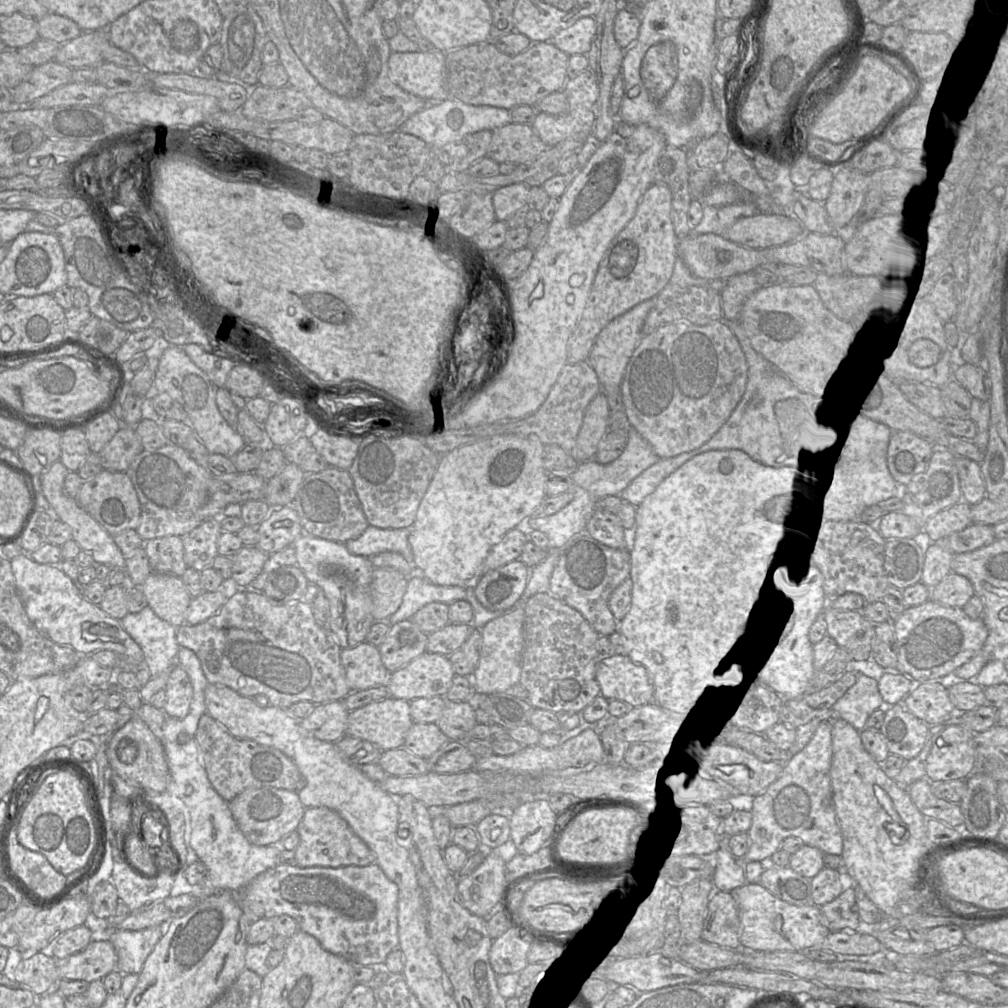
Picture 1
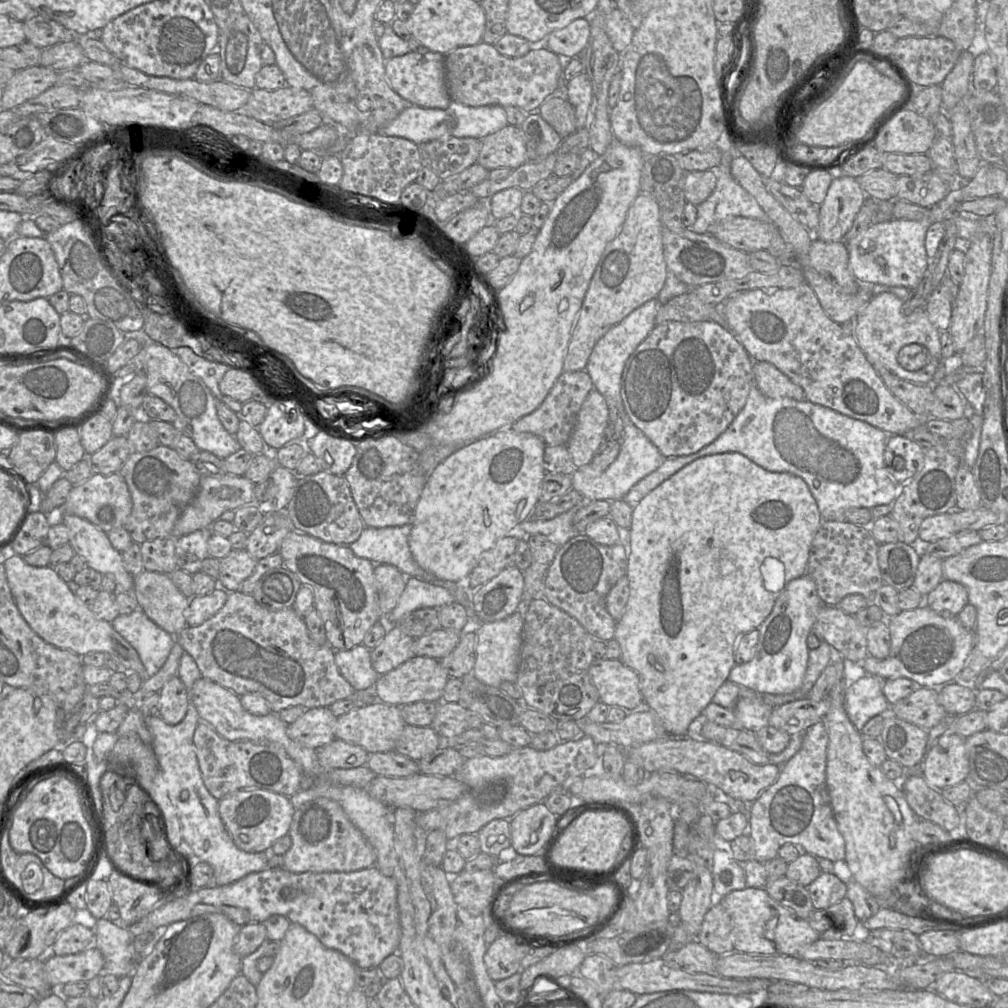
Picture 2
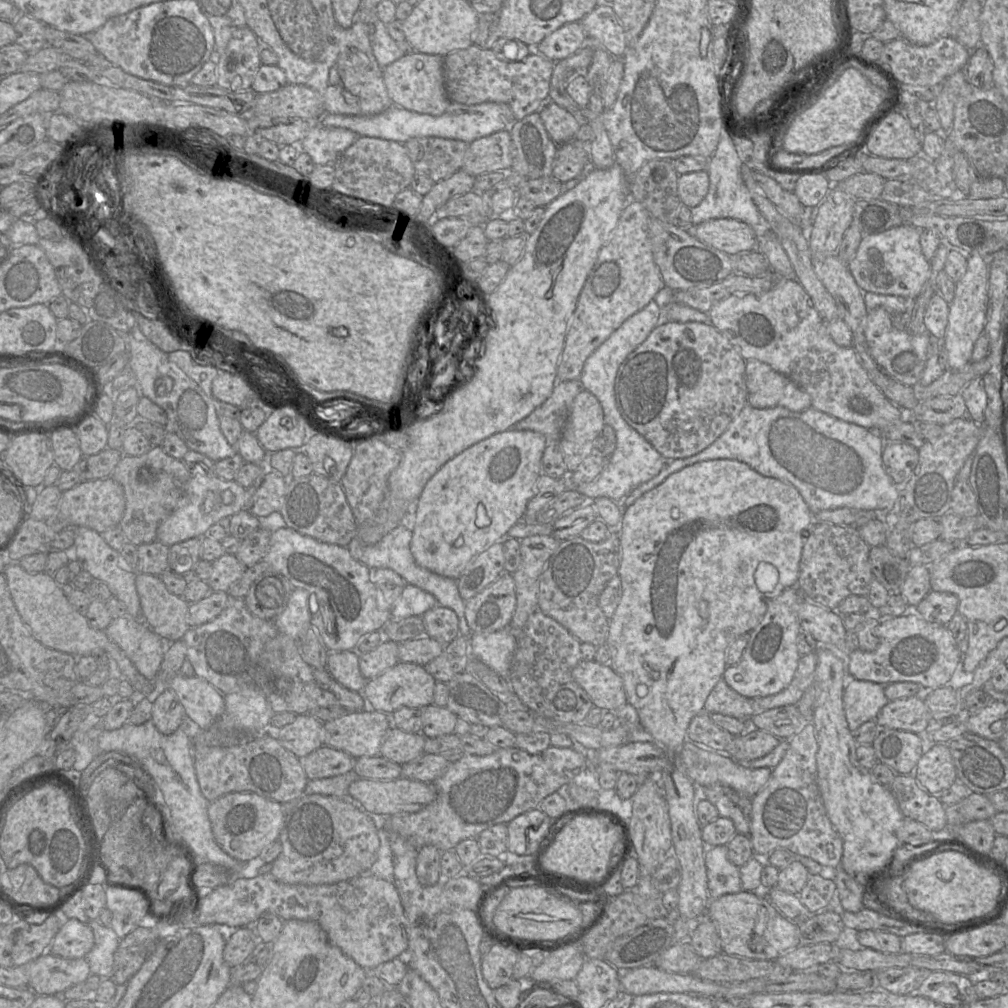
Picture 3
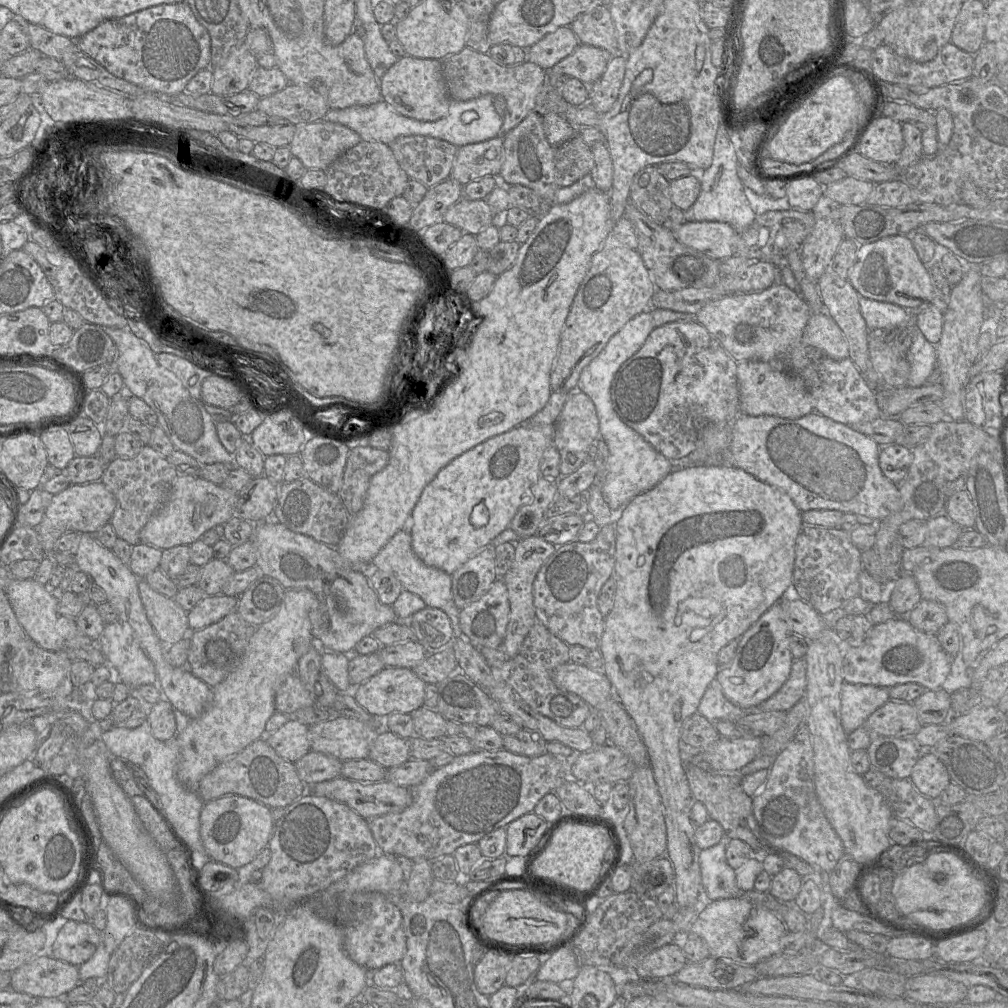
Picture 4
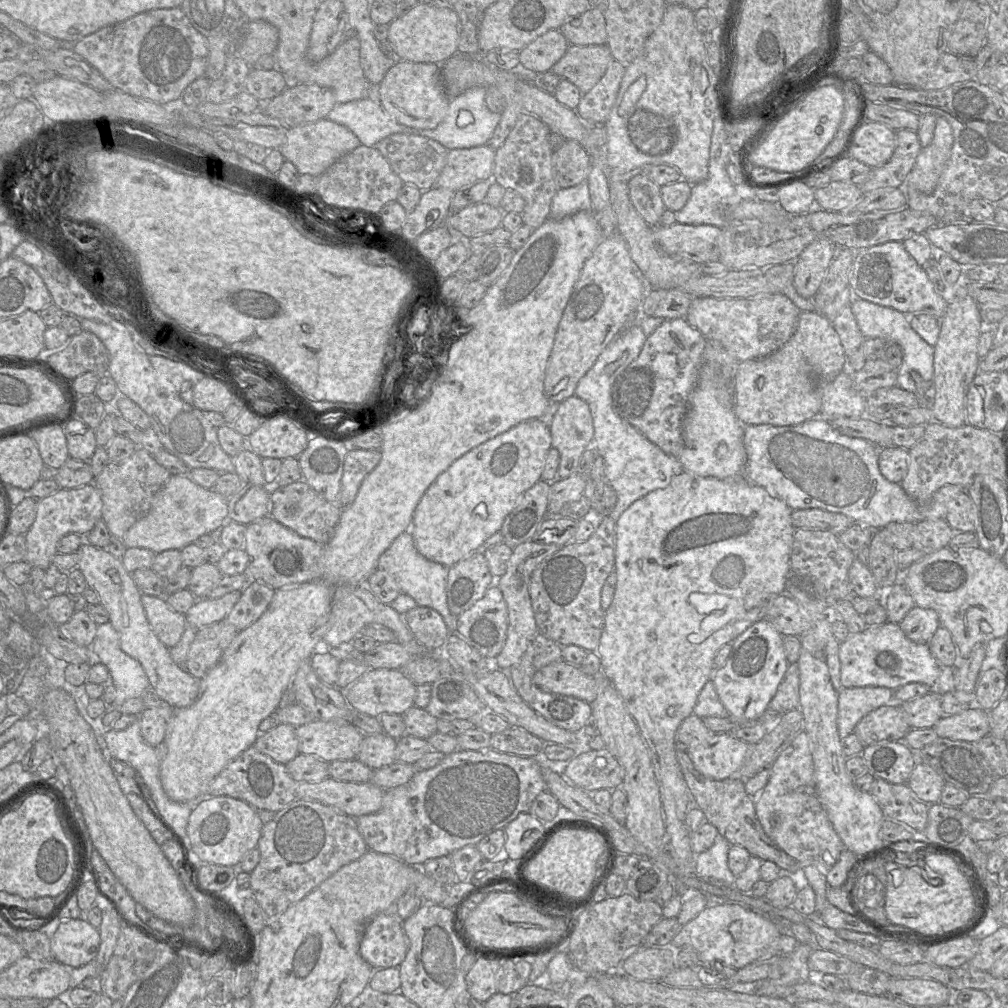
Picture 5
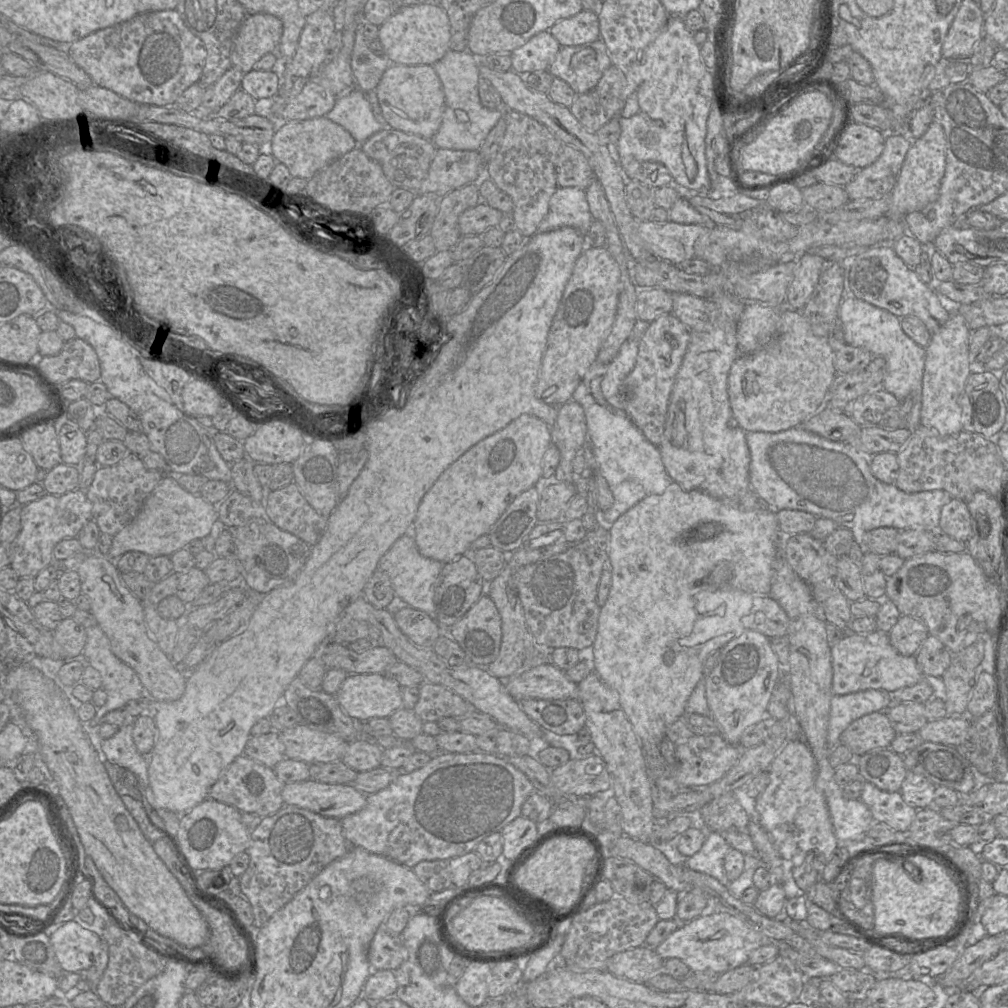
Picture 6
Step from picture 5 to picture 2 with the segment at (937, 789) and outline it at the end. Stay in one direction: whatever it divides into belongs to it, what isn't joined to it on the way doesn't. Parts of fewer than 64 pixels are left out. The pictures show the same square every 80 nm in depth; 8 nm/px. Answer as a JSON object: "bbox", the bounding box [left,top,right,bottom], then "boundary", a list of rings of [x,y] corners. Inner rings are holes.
{"bbox":[921,732,968,790],"boundary":[[[945,732],[924,755],[921,775],[932,787],[942,790],[966,781],[968,771],[966,738]]]}

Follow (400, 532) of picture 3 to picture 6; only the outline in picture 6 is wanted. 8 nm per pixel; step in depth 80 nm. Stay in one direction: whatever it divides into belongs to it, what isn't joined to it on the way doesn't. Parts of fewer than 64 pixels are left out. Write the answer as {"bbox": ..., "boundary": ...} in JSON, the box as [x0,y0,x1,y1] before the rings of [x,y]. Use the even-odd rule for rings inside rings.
{"bbox":[378,527,444,620],"boundary":[[[411,527],[408,533],[398,538],[381,557],[378,569],[387,573],[396,596],[403,599],[408,606],[421,610],[436,620],[434,586],[444,565],[440,561],[421,555],[414,539],[414,527]]]}

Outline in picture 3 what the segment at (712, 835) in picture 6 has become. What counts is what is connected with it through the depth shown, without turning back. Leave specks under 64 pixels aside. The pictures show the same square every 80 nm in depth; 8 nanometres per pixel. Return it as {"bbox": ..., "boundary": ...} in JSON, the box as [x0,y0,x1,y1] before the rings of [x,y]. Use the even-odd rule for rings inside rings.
{"bbox":[704,845,743,899],"boundary":[[[726,845],[707,847],[704,858],[711,899],[743,891],[739,867],[728,859]]]}

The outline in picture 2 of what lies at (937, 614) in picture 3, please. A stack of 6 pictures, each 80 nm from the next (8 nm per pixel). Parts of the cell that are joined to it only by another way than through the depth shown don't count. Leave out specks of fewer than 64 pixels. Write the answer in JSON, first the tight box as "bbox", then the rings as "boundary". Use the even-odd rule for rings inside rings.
{"bbox":[923,580,967,617],"boundary":[[[943,580],[925,597],[923,605],[944,617],[956,617],[967,604],[966,587],[955,581]]]}

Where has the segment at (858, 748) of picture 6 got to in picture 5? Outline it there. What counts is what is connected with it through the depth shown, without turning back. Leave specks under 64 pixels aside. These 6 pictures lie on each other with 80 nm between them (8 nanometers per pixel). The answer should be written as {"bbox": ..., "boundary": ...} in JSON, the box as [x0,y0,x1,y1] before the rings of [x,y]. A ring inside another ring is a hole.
{"bbox":[853,705,910,747],"boundary":[[[885,705],[863,717],[853,733],[867,747],[881,741],[903,741],[910,730],[902,705]]]}

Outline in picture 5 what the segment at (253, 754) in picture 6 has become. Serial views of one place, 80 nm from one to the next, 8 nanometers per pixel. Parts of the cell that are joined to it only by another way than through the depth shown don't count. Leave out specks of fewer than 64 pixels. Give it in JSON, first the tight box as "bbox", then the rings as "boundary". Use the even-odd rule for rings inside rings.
{"bbox":[253,724,300,765],"boundary":[[[280,724],[269,732],[260,733],[253,746],[275,762],[286,765],[300,754],[298,745],[296,728]]]}

